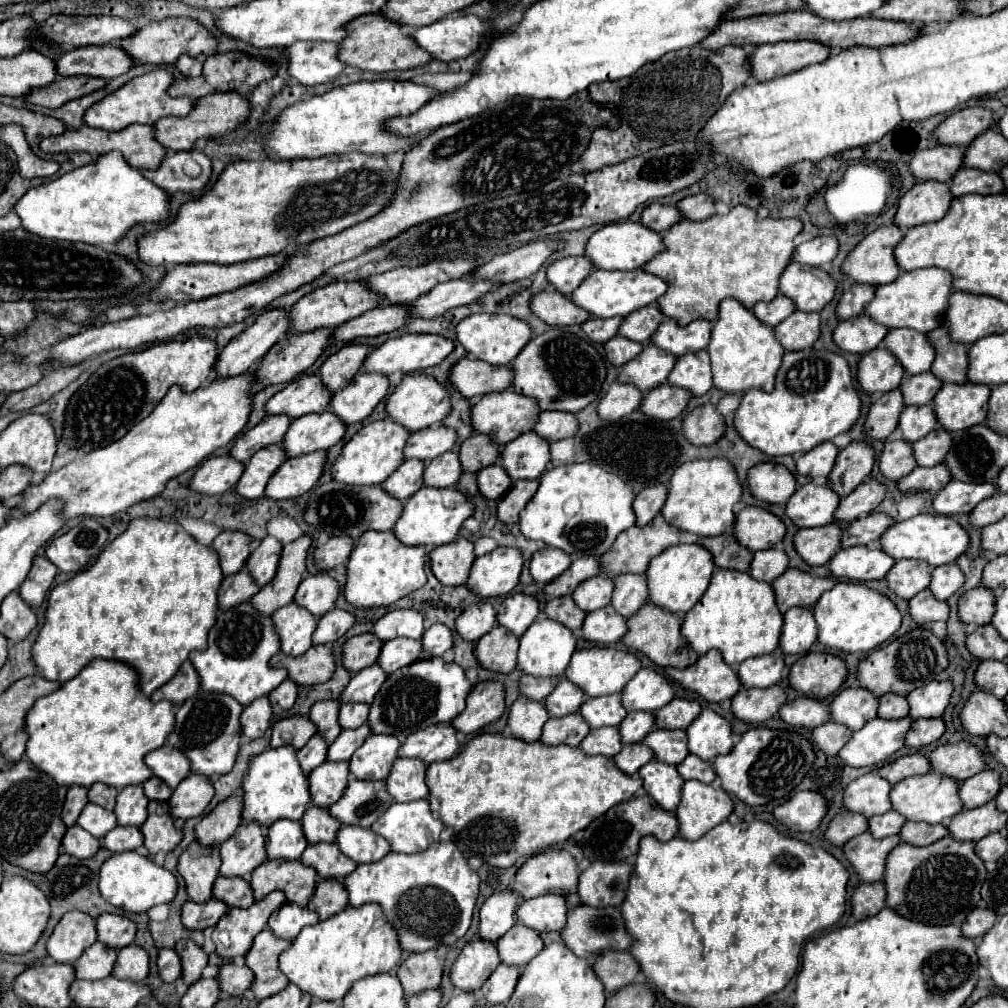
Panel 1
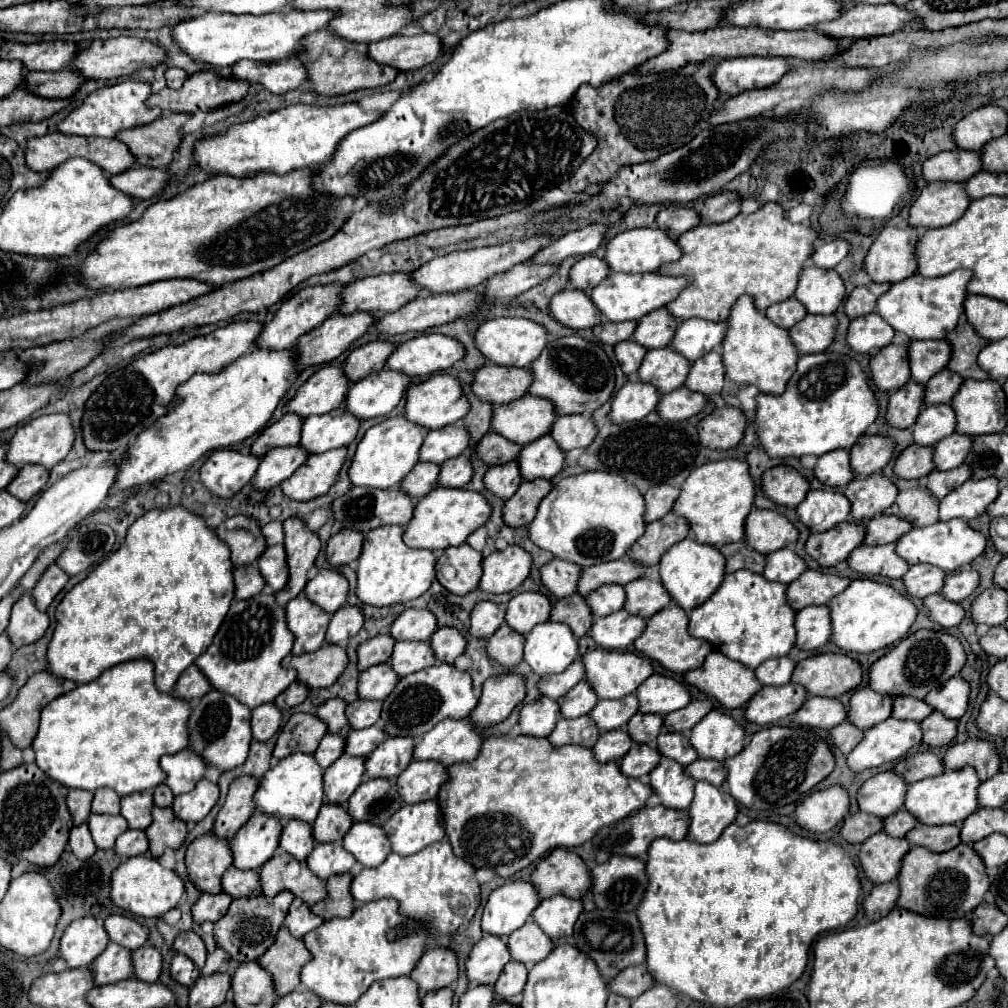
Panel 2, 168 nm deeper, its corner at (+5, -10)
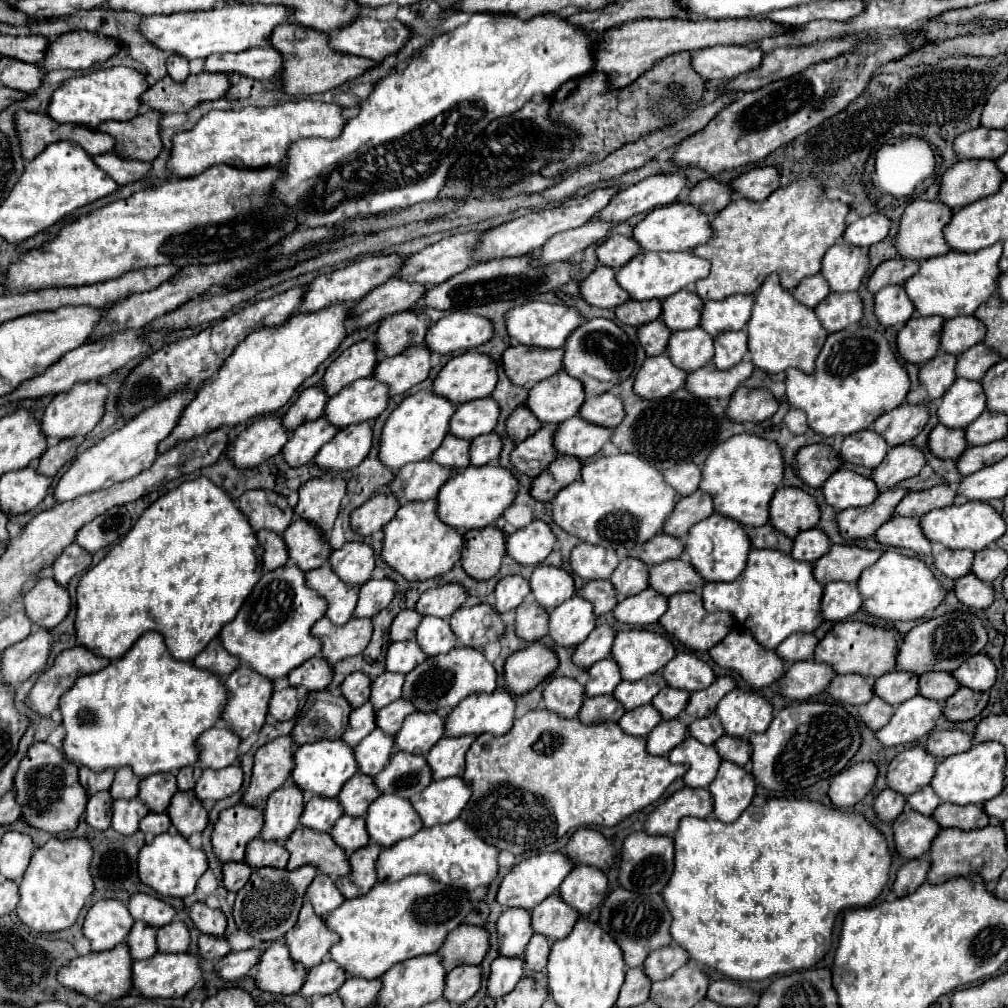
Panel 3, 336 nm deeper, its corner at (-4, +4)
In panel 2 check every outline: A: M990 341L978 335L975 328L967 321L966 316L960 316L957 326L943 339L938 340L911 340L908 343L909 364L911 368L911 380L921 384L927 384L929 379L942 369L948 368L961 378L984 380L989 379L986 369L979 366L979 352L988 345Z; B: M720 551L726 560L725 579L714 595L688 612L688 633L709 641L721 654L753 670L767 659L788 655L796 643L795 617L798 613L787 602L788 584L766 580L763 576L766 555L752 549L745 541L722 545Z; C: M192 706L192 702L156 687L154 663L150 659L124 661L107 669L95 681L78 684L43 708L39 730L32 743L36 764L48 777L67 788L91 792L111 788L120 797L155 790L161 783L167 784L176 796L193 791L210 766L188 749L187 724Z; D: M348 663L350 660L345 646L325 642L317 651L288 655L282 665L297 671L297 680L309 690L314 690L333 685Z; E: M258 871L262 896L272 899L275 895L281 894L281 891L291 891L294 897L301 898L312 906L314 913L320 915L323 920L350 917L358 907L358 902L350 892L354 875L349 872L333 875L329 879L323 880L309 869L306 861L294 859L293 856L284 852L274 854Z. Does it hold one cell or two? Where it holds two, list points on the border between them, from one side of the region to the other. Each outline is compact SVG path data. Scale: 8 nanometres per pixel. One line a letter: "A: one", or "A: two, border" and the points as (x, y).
A: two, border (943, 338), (951, 347), (951, 354), (946, 364), (947, 367)
B: two, border (726, 574), (738, 569), (749, 569), (762, 574)
C: two, border (187, 748), (165, 754), (159, 760), (160, 767), (166, 775), (164, 782)
D: one
E: two, border (325, 880), (325, 891), (327, 894), (312, 906)

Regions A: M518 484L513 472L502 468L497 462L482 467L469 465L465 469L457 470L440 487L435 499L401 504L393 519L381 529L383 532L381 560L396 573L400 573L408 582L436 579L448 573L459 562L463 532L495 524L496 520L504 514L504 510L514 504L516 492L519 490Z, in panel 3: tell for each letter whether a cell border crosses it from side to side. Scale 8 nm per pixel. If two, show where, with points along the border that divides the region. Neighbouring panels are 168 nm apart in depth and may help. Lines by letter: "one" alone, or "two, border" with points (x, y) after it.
A: two, border (435, 499), (436, 515), (446, 525), (462, 532)

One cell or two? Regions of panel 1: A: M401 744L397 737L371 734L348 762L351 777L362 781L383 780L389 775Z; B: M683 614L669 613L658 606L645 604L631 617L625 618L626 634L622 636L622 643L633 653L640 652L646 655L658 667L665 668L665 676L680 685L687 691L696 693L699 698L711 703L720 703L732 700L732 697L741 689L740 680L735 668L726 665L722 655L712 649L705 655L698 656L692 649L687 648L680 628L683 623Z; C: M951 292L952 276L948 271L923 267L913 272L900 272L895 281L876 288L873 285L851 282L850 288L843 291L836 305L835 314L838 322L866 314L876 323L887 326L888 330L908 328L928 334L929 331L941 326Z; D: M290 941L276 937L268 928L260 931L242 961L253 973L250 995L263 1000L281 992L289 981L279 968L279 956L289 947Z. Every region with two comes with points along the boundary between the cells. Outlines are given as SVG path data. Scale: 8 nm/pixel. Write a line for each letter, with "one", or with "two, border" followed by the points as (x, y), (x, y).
A: one
B: two, border (699, 656), (688, 666), (682, 668), (668, 666), (665, 668)
C: two, border (875, 288), (872, 298), (864, 306), (865, 313)
D: one

